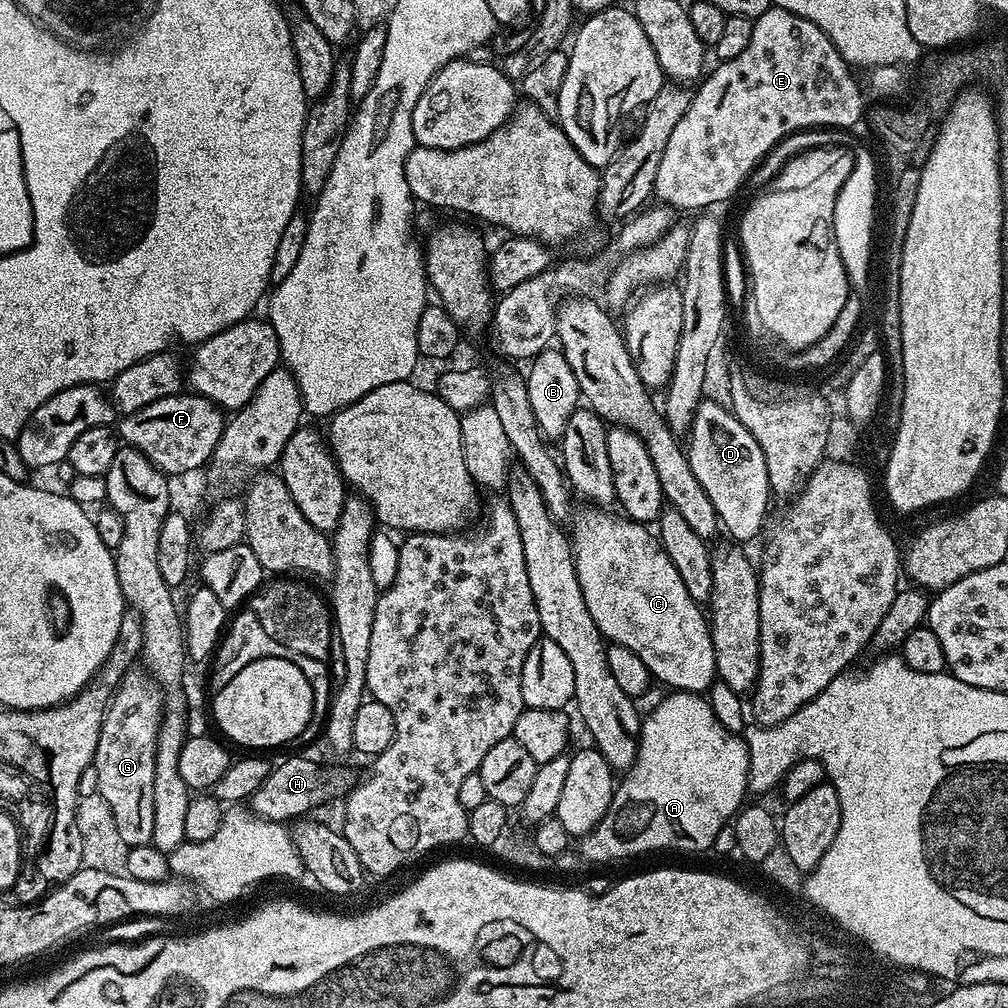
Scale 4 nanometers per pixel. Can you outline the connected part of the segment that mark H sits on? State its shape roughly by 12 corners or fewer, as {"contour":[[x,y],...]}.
{"contour":[[304,756],[273,767],[250,808],[284,824],[358,783],[348,768]]}

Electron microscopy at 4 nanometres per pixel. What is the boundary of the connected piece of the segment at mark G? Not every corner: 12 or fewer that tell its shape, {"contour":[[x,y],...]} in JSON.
{"contour":[[132,667],[102,718],[99,799],[129,848],[154,834],[163,691]]}

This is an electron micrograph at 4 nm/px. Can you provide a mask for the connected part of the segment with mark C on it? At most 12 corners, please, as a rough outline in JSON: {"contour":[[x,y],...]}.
{"contour":[[570,520],[594,626],[669,689],[717,679],[710,620],[659,539]]}

